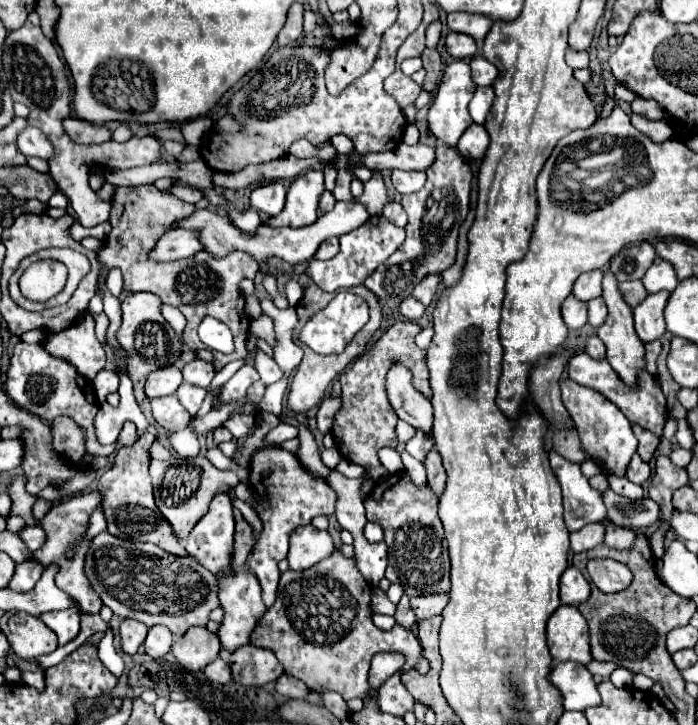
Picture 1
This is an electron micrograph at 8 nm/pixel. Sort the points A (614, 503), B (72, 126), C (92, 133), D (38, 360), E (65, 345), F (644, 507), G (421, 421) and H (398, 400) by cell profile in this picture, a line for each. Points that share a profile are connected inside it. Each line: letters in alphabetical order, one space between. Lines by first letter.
A F
B C
D
E
G H

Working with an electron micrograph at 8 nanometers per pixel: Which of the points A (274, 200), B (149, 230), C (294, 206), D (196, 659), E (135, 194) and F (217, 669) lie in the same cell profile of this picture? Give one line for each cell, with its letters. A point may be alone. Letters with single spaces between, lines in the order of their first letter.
A
B E
C
D
F

